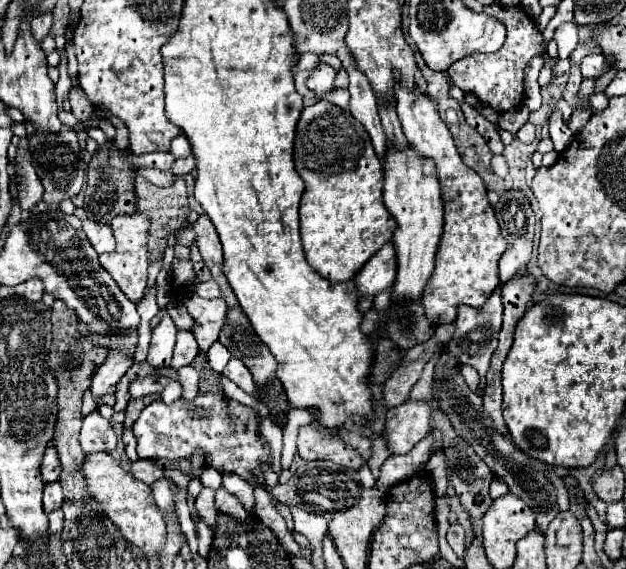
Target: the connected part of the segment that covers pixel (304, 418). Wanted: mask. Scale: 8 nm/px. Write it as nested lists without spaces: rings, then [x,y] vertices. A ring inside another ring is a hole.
[[[290,410],[288,414],[288,422],[284,426],[284,448],[282,448],[282,470],[290,468],[292,458],[296,454],[296,432],[300,426],[312,424],[314,422],[314,412],[306,412],[306,410]]]

